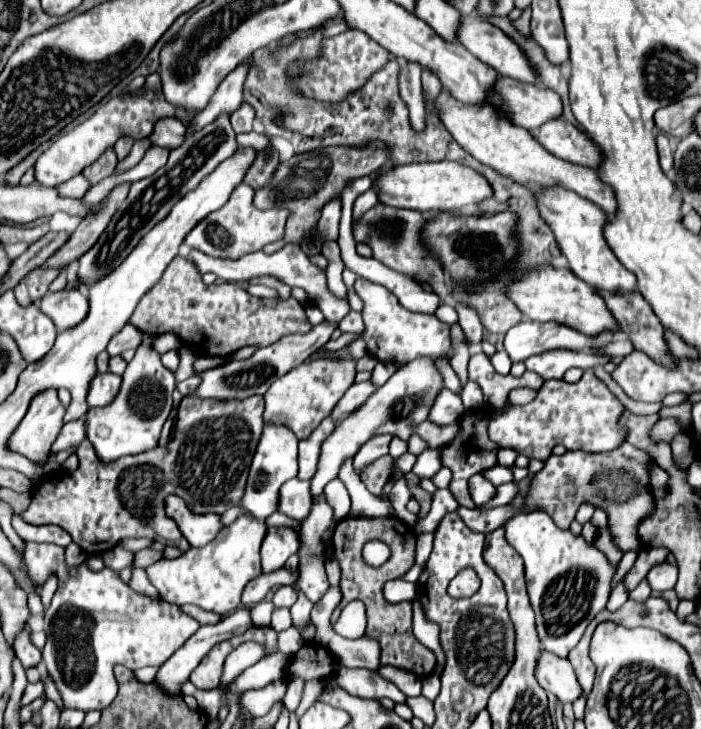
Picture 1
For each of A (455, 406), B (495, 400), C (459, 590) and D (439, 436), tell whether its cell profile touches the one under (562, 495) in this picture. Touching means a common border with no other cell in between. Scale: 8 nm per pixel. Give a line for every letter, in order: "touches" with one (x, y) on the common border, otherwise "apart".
A: apart
B: apart
C: apart
D: apart

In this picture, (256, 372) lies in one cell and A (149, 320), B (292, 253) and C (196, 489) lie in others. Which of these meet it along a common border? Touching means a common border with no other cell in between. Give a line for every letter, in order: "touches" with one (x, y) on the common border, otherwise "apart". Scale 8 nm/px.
A: touches (285, 335)
B: touches (331, 322)
C: touches (226, 399)

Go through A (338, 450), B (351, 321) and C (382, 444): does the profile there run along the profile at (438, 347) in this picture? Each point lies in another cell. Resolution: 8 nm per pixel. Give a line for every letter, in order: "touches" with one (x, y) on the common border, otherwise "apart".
A: touches (418, 358)
B: touches (363, 323)
C: apart

